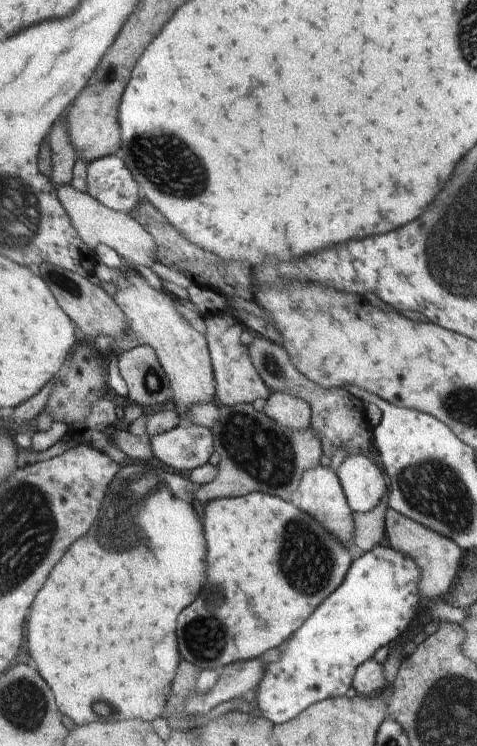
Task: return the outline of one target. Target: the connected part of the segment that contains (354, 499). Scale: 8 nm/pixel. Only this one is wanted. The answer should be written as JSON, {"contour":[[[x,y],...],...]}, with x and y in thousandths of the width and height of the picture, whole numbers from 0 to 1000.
{"contour":[[[765,610],[727,611],[706,638],[742,688],[771,688],[788,682],[816,658],[799,630]]]}

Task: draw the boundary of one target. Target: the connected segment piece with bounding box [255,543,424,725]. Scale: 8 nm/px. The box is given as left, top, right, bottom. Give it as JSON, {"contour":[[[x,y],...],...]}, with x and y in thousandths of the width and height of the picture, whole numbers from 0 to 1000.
{"contour":[[[809,728],[788,732],[778,740],[751,741],[719,783],[671,810],[662,820],[589,869],[589,882],[577,889],[558,890],[558,902],[539,922],[535,945],[547,957],[579,972],[593,972],[667,941],[723,934],[742,917],[746,898],[763,887],[782,883],[795,870],[816,867],[832,855],[841,855],[866,836],[874,812],[889,800],[881,791],[883,777],[885,764],[872,751]]]}

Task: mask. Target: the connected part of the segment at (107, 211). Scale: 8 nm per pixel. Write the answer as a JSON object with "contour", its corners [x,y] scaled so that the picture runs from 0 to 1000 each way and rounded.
{"contour":[[[151,245],[122,249],[122,264],[147,287],[157,306],[182,330],[195,335],[208,327],[222,327],[249,340],[258,353],[300,355],[317,359],[329,349],[331,330],[321,319],[270,286],[243,283],[210,272],[184,257],[161,255]]]}

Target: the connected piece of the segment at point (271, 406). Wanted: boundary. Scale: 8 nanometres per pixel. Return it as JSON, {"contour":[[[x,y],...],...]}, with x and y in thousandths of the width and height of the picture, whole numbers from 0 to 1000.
{"contour":[[[572,527],[551,552],[585,568],[621,578],[637,578],[656,571],[654,544],[602,527]]]}

